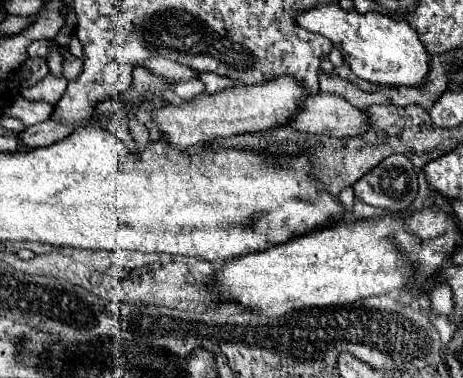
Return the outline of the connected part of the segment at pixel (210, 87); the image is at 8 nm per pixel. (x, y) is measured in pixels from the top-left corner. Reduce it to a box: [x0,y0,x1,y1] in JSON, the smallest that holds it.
[198,73,234,94]

